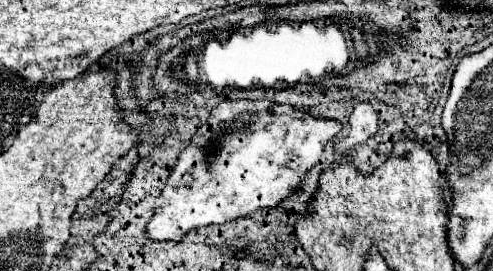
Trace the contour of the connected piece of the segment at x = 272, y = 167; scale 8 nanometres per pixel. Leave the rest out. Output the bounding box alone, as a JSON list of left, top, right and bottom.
[145,98,341,242]

